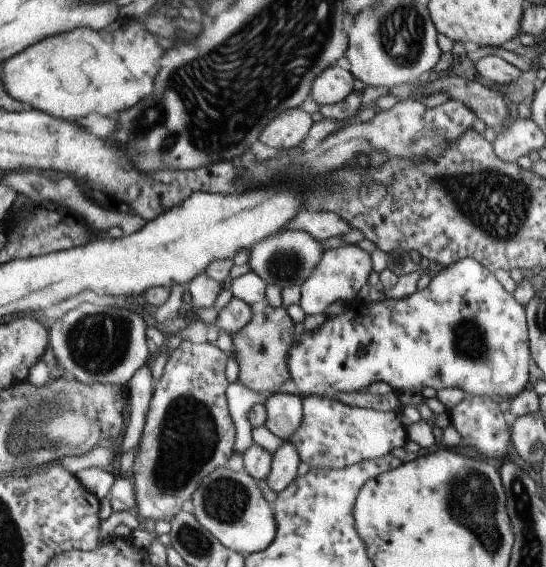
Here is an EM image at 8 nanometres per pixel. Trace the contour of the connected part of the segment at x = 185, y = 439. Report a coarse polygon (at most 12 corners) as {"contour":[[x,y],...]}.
{"contour":[[183,340],[133,466],[143,518],[170,522],[234,454],[228,354]]}

